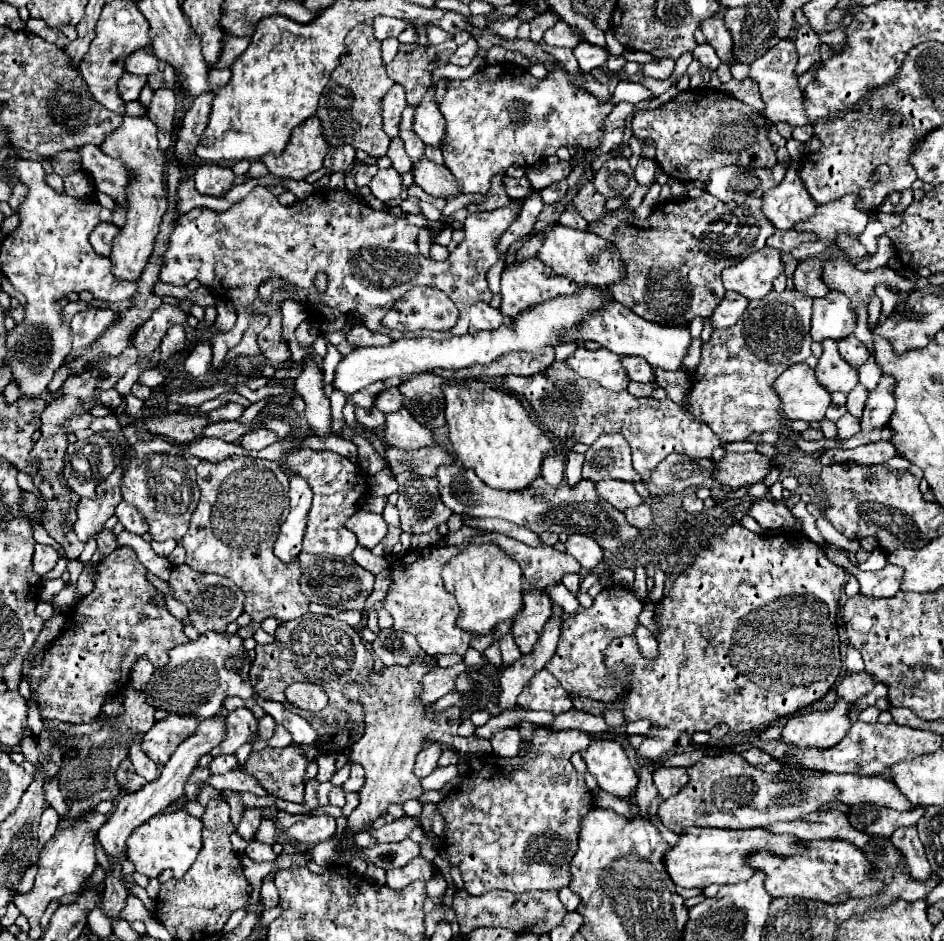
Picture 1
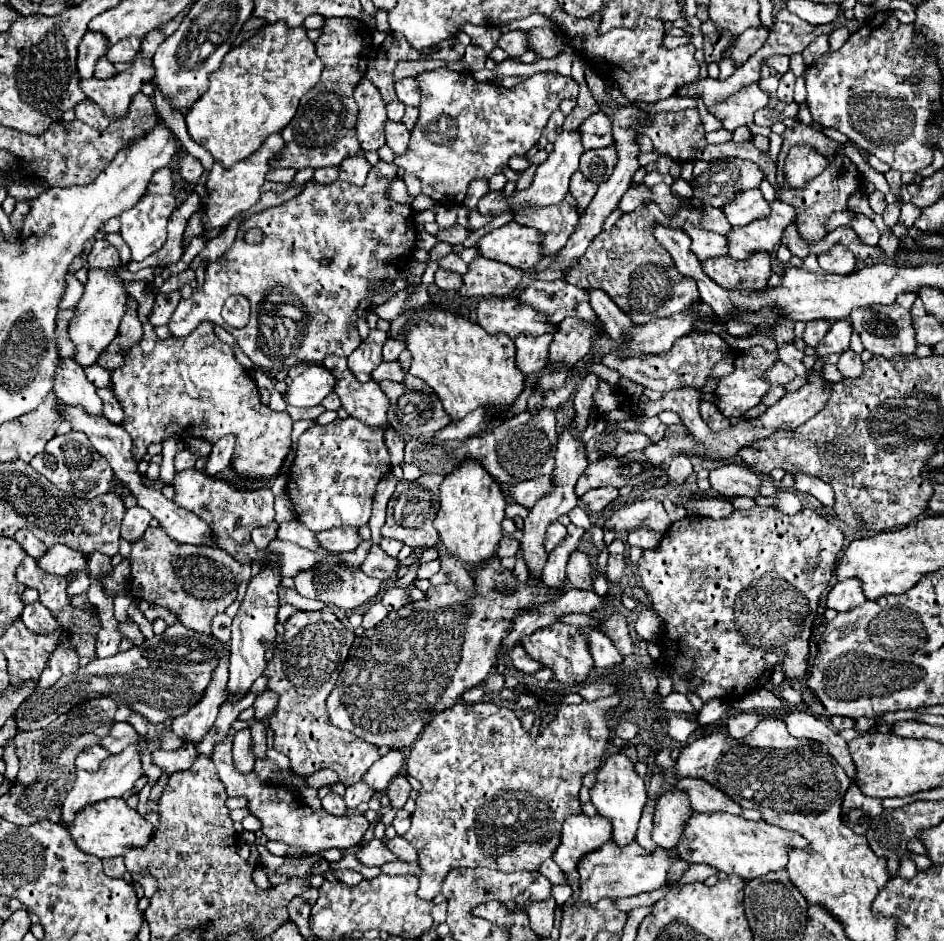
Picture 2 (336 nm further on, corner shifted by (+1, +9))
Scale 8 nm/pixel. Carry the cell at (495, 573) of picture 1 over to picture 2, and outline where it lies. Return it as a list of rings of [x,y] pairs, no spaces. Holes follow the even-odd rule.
[[[465,461],[457,471],[447,475],[439,485],[441,491],[441,507],[433,521],[435,529],[447,551],[461,559],[469,567],[477,567],[479,563],[495,557],[499,549],[499,541],[503,537],[501,521],[505,519],[505,495],[501,485],[475,461]]]

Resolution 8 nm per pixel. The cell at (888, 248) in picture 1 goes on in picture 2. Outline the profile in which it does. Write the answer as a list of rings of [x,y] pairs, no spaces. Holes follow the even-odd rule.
[[[833,245],[827,253],[821,253],[819,265],[831,275],[851,275],[857,271],[857,259],[843,245]]]

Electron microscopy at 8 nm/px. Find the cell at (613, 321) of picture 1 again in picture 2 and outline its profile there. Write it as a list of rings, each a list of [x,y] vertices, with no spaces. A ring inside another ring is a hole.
[[[533,279],[525,289],[517,291],[517,299],[521,305],[529,305],[535,311],[543,313],[555,327],[565,317],[577,317],[591,325],[601,323],[589,303],[589,291],[583,287],[575,287],[565,279]]]

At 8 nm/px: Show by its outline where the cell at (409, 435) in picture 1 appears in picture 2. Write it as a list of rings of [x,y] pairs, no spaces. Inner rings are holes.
[[[327,355],[323,361],[325,367],[333,371],[337,377],[335,393],[339,395],[343,409],[373,427],[389,427],[387,423],[387,411],[389,411],[389,399],[383,395],[377,381],[359,383],[348,369],[347,358],[337,355]]]

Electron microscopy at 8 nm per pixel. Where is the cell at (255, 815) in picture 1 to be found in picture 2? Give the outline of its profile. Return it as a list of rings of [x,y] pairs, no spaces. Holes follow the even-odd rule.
[[[243,729],[243,731],[235,733],[235,739],[233,739],[233,759],[235,759],[235,767],[243,775],[247,771],[253,771],[255,755],[251,751],[251,733],[249,733],[249,729]]]

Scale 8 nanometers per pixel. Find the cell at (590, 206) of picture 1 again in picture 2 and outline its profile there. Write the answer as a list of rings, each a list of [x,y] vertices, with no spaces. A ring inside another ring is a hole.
[[[579,171],[571,177],[569,193],[571,193],[573,199],[577,201],[577,213],[579,213],[579,215],[583,215],[583,211],[587,209],[587,203],[591,203],[591,199],[595,197],[595,191],[597,191],[597,185],[591,183],[589,179],[585,179]]]

